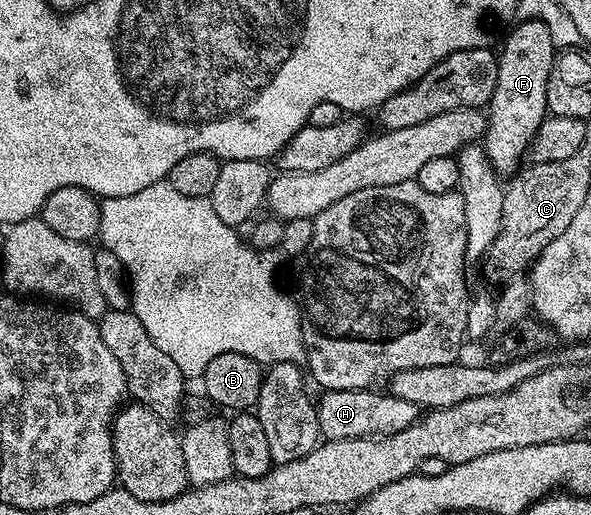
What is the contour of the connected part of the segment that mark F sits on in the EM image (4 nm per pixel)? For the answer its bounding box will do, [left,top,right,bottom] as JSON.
[483,21,555,175]

